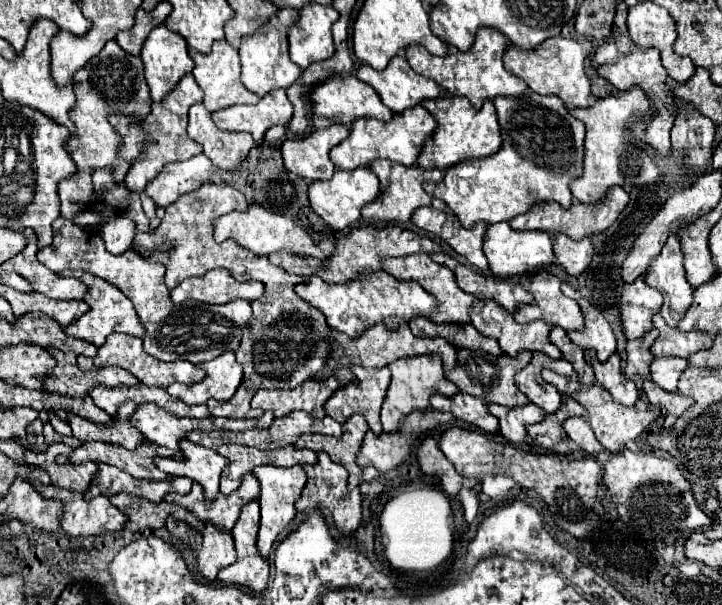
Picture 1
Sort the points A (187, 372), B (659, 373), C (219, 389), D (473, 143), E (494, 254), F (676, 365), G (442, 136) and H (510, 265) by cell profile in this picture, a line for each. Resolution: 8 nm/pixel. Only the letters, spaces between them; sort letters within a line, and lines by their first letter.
A
B F
C
D G
E H

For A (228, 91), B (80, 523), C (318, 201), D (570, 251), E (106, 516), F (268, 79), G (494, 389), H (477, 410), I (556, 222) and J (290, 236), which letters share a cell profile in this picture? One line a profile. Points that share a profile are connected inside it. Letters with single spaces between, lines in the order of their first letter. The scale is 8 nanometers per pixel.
A
B E
C
D
F
G
H
I
J

